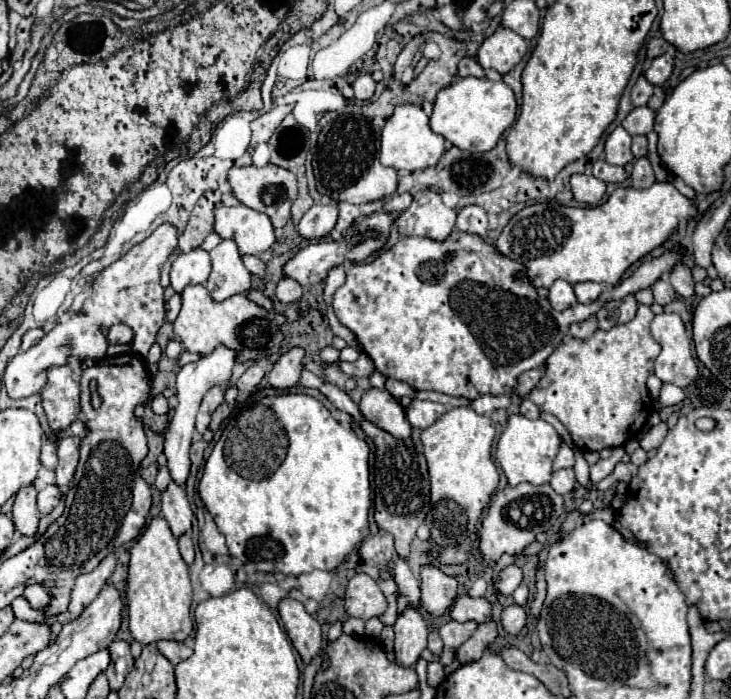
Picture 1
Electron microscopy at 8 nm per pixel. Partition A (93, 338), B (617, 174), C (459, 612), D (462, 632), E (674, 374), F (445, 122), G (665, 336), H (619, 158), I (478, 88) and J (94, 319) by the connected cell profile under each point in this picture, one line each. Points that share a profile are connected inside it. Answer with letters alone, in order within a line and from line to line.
A J
B
C
D
E G
F I
H

